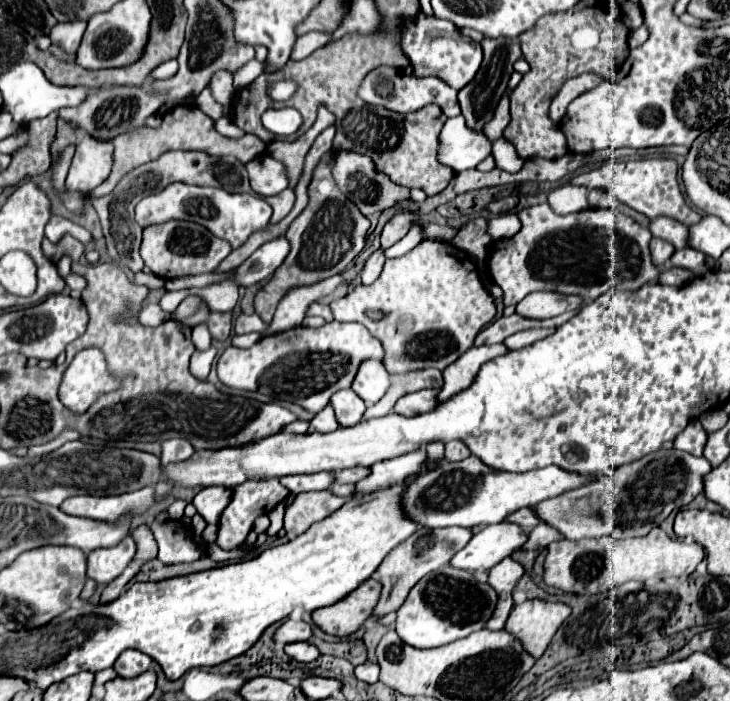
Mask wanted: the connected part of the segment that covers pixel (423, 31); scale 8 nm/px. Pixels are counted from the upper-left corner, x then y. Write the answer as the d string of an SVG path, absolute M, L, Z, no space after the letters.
M420 14L414 22L404 22L400 30L404 52L410 58L416 76L436 76L448 82L454 90L464 88L476 76L482 62L482 48L472 38L462 36L452 22Z

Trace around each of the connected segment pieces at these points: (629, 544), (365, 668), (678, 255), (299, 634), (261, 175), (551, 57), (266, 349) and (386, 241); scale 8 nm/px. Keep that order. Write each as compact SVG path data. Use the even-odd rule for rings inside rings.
M654 526L642 538L614 540L612 536L602 536L552 542L544 560L544 582L572 594L600 594L628 580L662 580L668 576L688 576L702 560L704 548L700 544L672 540L660 526Z
M368 662L354 668L354 676L356 676L358 680L362 680L362 682L368 682L368 684L378 682L378 672L380 672L378 664L368 664Z
M692 248L676 250L674 256L670 258L670 264L690 270L690 272L694 272L694 276L702 276L702 274L710 272L710 266L706 264L706 256L702 256L702 252L692 250Z
M286 618L282 622L282 626L274 632L274 642L278 646L284 646L288 642L304 642L310 636L312 636L312 632L310 632L310 626L306 622L302 622L302 620L294 622L294 620Z
M266 154L250 160L250 164L246 164L246 170L250 176L252 188L258 194L274 196L274 194L282 192L284 188L288 188L288 178L286 178L284 166Z
M580 2L566 12L552 12L542 16L534 28L522 32L520 44L530 70L523 75L516 90L510 92L510 124L504 130L504 138L514 144L518 156L524 160L532 156L550 160L560 158L568 152L568 146L566 136L562 136L560 128L548 118L550 100L568 78L574 78L582 72L608 76L616 64L622 64L628 56L628 28L622 24L622 20L618 22L610 18L608 12ZM572 34L600 34L600 42L594 46L594 42L588 40L584 44L588 48L578 50L572 46Z
M332 320L322 328L296 326L280 334L264 336L248 350L228 346L218 358L218 380L230 388L260 392L276 400L294 402L308 412L318 412L334 392L352 386L362 360L382 360L382 356L380 342L362 324Z
M398 212L382 230L380 246L382 250L394 246L398 240L402 240L410 228L410 222L418 222L418 216L412 212Z

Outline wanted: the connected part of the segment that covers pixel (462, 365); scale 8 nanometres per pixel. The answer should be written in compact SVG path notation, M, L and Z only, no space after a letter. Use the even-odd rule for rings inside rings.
M490 344L490 346L472 346L470 350L466 350L466 354L462 354L454 364L450 364L450 368L444 370L444 386L442 392L438 396L440 402L450 400L452 396L456 396L458 392L470 388L470 384L474 382L474 376L478 374L480 366L496 356L506 354L508 348L504 344Z

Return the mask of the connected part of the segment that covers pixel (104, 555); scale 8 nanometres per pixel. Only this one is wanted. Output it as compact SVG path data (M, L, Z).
M126 536L120 544L110 548L98 548L88 554L88 570L86 574L98 584L110 584L114 578L122 574L122 570L132 562L136 554L136 544L130 536Z

